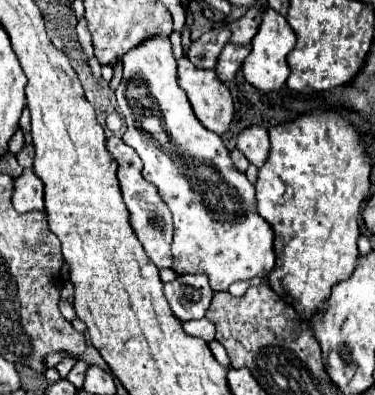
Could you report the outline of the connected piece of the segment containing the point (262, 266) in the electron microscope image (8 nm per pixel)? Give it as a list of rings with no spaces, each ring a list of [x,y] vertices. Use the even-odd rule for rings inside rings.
[[[154,37],[146,41],[146,45],[138,45],[138,49],[126,53],[124,77],[116,89],[116,99],[128,125],[122,141],[136,149],[144,163],[144,179],[156,185],[162,201],[172,211],[172,269],[178,275],[208,275],[214,291],[228,291],[228,287],[240,279],[268,279],[276,263],[274,229],[258,215],[254,185],[234,167],[222,139],[198,125],[186,93],[178,85],[170,39]],[[154,115],[160,117],[168,133],[168,145],[162,145],[140,127],[144,117]],[[184,173],[192,173],[192,181]]]

